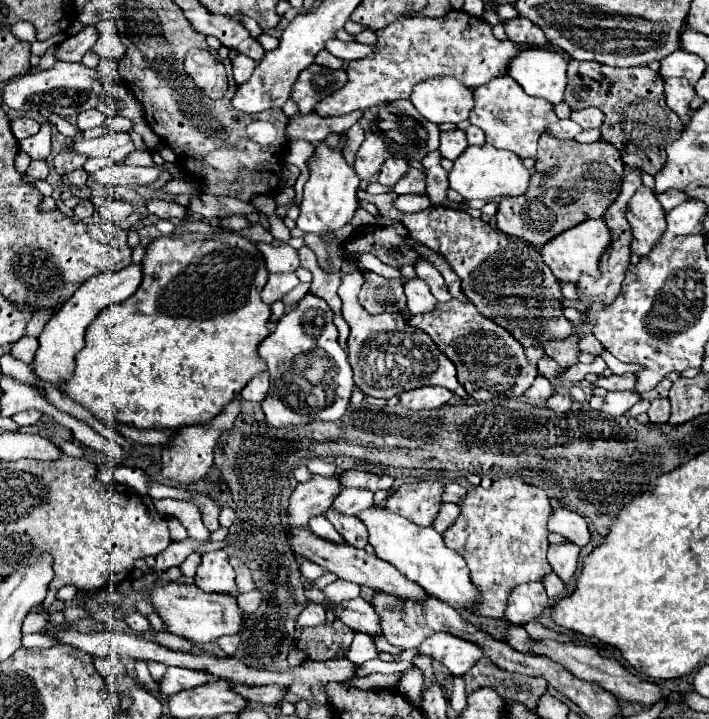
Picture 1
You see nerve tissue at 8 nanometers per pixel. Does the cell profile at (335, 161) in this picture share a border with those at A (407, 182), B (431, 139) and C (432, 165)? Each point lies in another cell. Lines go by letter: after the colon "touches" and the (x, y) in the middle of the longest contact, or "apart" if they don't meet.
A: apart
B: touches (355, 173)
C: apart

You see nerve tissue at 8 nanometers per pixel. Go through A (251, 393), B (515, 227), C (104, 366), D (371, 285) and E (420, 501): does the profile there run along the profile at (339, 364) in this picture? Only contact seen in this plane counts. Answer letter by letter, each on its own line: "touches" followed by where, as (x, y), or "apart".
A: touches (269, 385)
B: apart
C: touches (259, 344)
D: apart
E: apart

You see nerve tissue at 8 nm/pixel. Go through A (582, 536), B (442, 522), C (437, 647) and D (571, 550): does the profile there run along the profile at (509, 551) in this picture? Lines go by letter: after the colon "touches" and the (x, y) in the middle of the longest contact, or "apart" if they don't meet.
A: touches (549, 519)
B: touches (455, 520)
C: apart
D: touches (548, 559)

